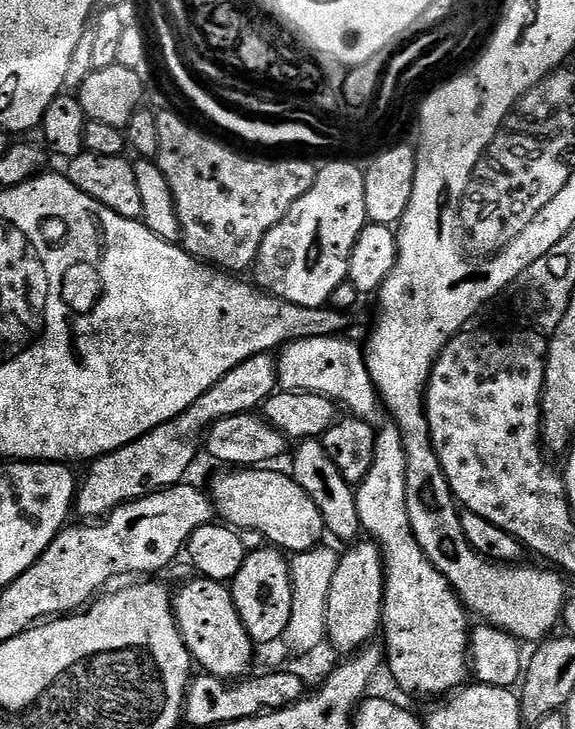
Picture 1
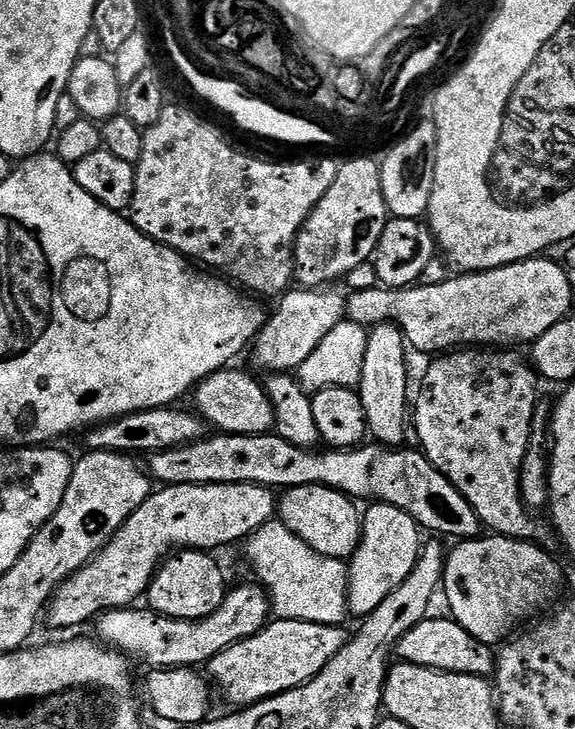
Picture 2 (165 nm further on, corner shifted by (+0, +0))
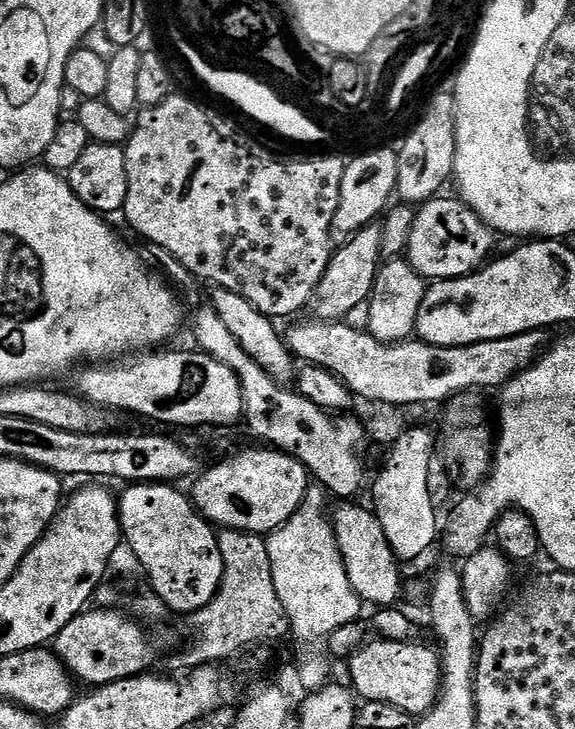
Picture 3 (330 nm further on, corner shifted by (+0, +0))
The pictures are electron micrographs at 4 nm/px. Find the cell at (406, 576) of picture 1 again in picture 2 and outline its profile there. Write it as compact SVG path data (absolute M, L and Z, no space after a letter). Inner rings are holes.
M379 324L368 333L366 356L363 359L358 393L365 411L365 422L371 439L381 446L400 446L404 441L404 423L410 420L410 392L408 396L408 356L410 349L396 324Z

